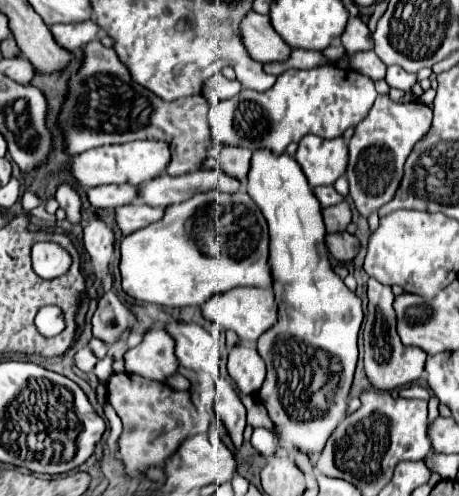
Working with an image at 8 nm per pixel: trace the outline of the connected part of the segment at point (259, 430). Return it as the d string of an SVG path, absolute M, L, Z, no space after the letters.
M255 427L253 435L251 435L251 445L265 457L271 459L275 455L275 439L273 433L269 429L263 427Z

